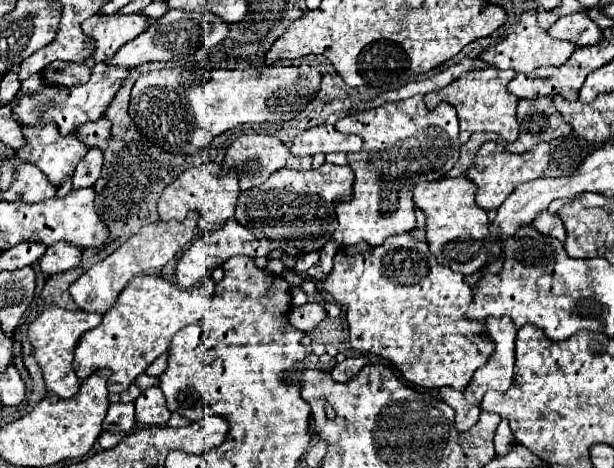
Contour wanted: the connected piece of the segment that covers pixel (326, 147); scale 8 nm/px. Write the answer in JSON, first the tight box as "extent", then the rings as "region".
{"extent":[292,125,363,155],"region":[[[318,125],[304,133],[300,133],[292,143],[292,153],[302,155],[316,155],[316,153],[332,153],[332,151],[360,151],[363,141],[358,135],[344,135],[338,133],[332,125]]]}

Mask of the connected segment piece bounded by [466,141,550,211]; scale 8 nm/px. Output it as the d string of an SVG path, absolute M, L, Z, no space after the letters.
M494 141L482 143L472 167L466 171L466 177L470 181L474 181L478 187L476 205L484 211L498 209L504 203L504 199L514 191L516 185L542 177L546 167L548 167L548 159L550 159L550 145L548 143L540 143L526 153L520 153L520 155L506 151L500 143L494 143Z

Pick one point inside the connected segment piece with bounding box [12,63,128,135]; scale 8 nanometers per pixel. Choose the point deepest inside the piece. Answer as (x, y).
(69, 107)

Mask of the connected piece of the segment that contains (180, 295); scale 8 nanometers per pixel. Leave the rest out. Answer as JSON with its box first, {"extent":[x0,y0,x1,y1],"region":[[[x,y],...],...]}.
{"extent":[74,275,214,393],"region":[[[140,275],[134,277],[126,289],[120,293],[118,303],[104,315],[102,323],[96,329],[90,329],[84,333],[76,345],[74,351],[74,373],[80,379],[86,379],[92,375],[92,371],[108,367],[112,371],[108,379],[108,389],[112,393],[122,393],[128,389],[128,385],[144,373],[144,369],[158,359],[162,353],[168,351],[170,339],[180,331],[182,327],[200,321],[212,305],[212,293],[214,283],[208,277],[208,289],[200,283],[190,289],[180,289],[170,285],[162,277],[152,275]]]}

